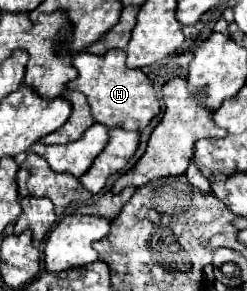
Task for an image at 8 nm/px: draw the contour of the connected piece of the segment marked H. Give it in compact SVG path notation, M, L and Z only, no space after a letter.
M122 49L106 51L106 55L92 55L82 51L82 55L74 57L78 77L68 83L68 89L78 89L86 95L96 123L128 131L142 131L160 113L160 103L152 81L140 69L128 69L124 61L126 53Z

